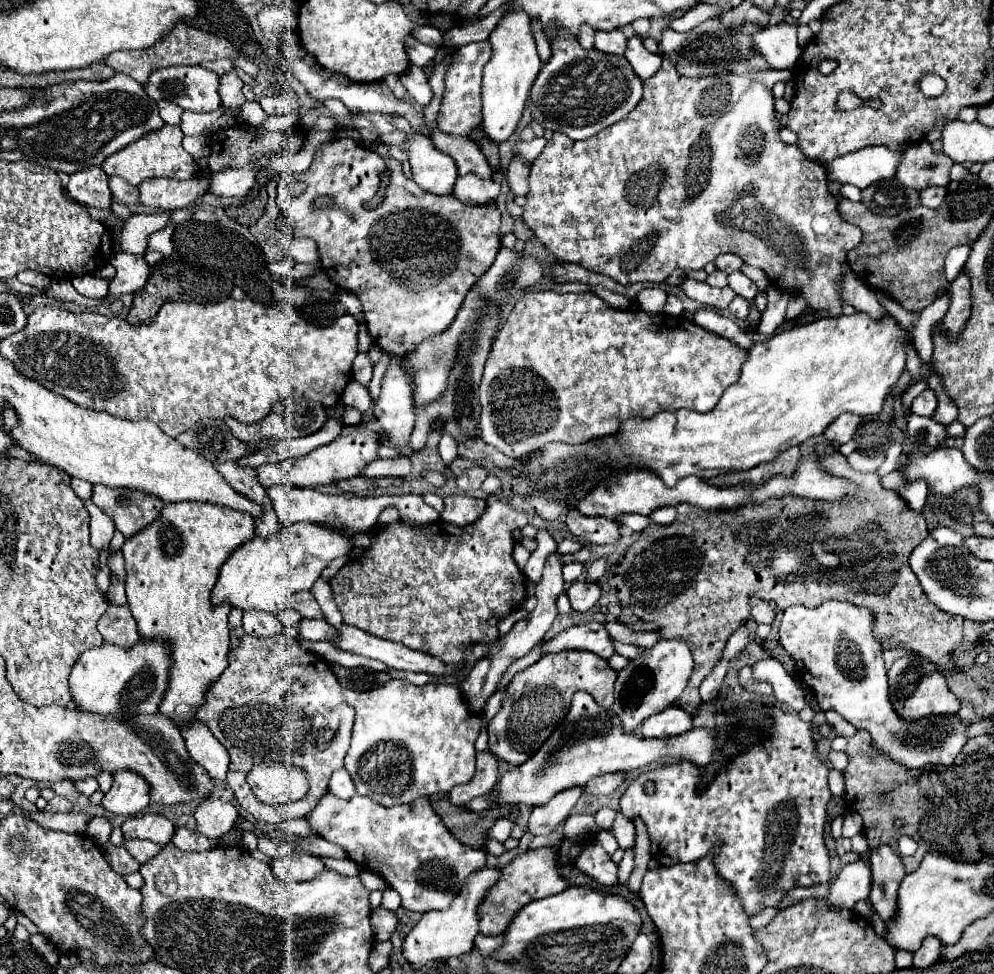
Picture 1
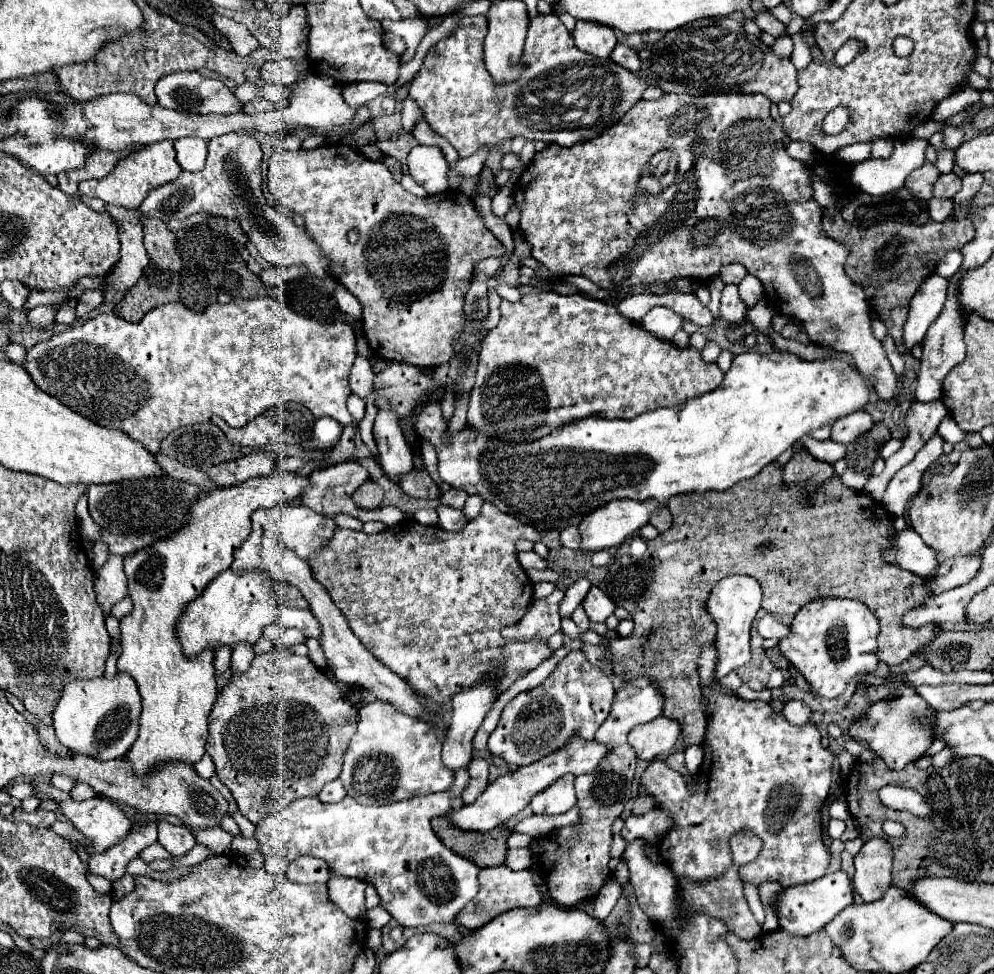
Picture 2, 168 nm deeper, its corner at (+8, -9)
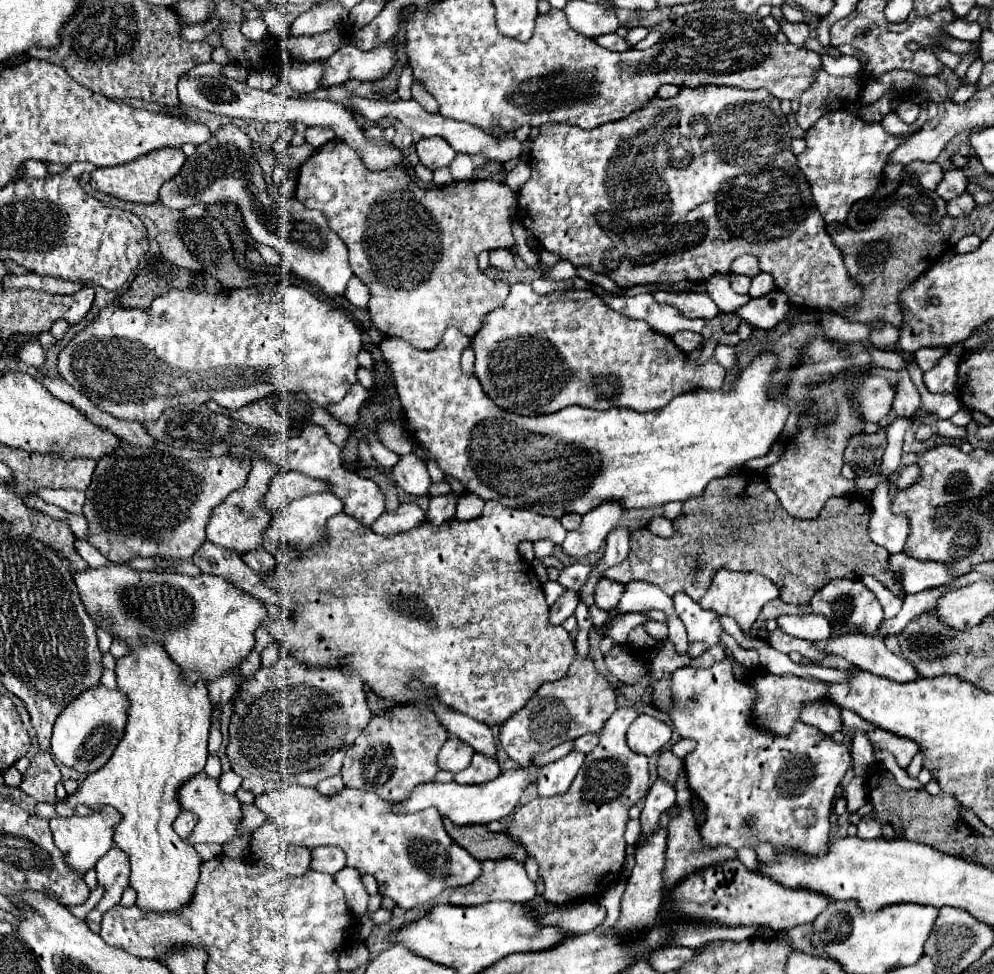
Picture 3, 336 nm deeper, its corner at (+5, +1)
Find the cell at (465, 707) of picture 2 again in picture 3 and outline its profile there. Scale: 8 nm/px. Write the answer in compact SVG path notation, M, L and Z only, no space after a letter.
M446 741L438 753L438 767L452 773L460 773L470 765L472 755L474 755L474 749L468 743Z

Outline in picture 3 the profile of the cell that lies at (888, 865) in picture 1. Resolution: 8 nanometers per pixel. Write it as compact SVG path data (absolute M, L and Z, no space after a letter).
M862 821L858 825L858 837L860 839L882 839L882 827L878 821Z

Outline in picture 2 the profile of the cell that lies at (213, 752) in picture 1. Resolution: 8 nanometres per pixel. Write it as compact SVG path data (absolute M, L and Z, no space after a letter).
M205 755L205 757L203 757L199 763L195 763L193 767L195 767L195 771L197 771L203 779L209 779L209 777L215 773L215 765L213 765L213 761L211 761L209 755Z

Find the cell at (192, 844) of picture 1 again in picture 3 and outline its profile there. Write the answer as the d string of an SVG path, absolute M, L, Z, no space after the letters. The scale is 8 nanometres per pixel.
M182 811L182 813L176 817L176 821L174 821L174 825L172 825L172 827L174 827L174 831L178 833L178 837L186 839L186 837L192 833L194 825L196 825L196 817L194 817L192 813Z

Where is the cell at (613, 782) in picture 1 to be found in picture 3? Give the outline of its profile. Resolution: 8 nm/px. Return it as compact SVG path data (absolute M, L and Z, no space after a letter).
M620 707L604 723L600 743L586 755L572 789L564 795L534 797L514 813L508 825L508 835L520 841L528 855L538 861L546 901L564 903L584 895L598 895L620 877L626 855L624 827L628 809L646 797L650 789L648 759L630 751L624 737L636 715L634 707Z

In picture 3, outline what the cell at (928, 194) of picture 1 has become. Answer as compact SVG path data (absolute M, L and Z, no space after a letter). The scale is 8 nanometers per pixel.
M962 193L962 195L958 195L958 197L954 197L946 203L946 213L952 215L952 217L968 215L970 211L974 211L974 201L968 193Z

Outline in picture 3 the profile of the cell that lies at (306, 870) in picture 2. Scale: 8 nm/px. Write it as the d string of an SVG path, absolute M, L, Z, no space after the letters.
M316 847L316 849L312 849L312 861L310 861L312 871L334 875L344 867L346 867L346 857L344 857L344 851L340 851L338 847Z

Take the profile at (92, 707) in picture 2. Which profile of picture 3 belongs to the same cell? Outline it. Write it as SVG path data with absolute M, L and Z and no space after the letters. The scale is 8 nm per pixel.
M102 683L86 689L58 715L52 733L52 753L56 761L68 765L80 773L92 773L100 769L114 753L116 745L124 737L128 723L130 701L120 689L106 689Z

